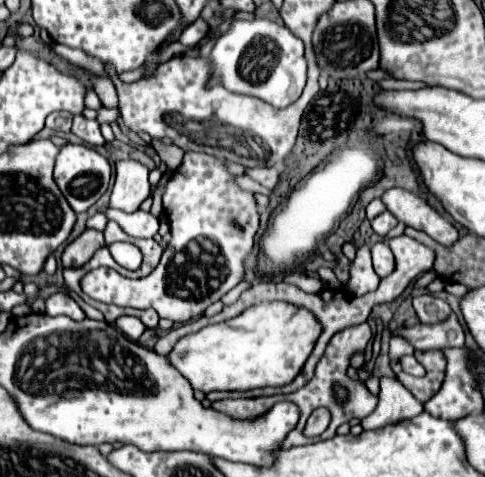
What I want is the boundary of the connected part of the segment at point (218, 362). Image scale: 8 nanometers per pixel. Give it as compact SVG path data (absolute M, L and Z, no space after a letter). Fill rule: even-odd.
M281 302L257 304L253 308L247 308L237 318L205 326L199 332L183 336L167 354L167 360L183 378L189 380L193 390L201 390L203 394L209 394L213 390L251 390L263 386L285 386L301 372L305 360L309 358L317 342L317 332L321 332L321 326L313 320L311 312Z

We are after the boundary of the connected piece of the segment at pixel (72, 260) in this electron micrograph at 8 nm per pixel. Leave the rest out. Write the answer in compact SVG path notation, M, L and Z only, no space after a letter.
M85 230L79 238L65 246L61 262L63 268L81 268L91 260L91 256L103 246L103 234L95 230Z

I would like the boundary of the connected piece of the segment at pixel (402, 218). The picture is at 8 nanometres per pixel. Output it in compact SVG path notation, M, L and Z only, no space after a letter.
M389 188L383 198L387 210L403 224L417 228L425 234L429 234L435 242L443 246L453 246L459 238L455 226L447 222L441 214L437 214L427 200L419 198L417 194L405 190L405 188Z

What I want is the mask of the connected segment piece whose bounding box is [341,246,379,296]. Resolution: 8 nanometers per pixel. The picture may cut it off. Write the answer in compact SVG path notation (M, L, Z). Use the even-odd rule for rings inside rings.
M363 246L361 250L357 250L357 258L351 262L349 268L349 280L343 282L341 286L355 294L355 296L363 296L371 290L375 290L379 284L379 276L375 276L375 270L371 268L371 256L369 256L369 248Z

